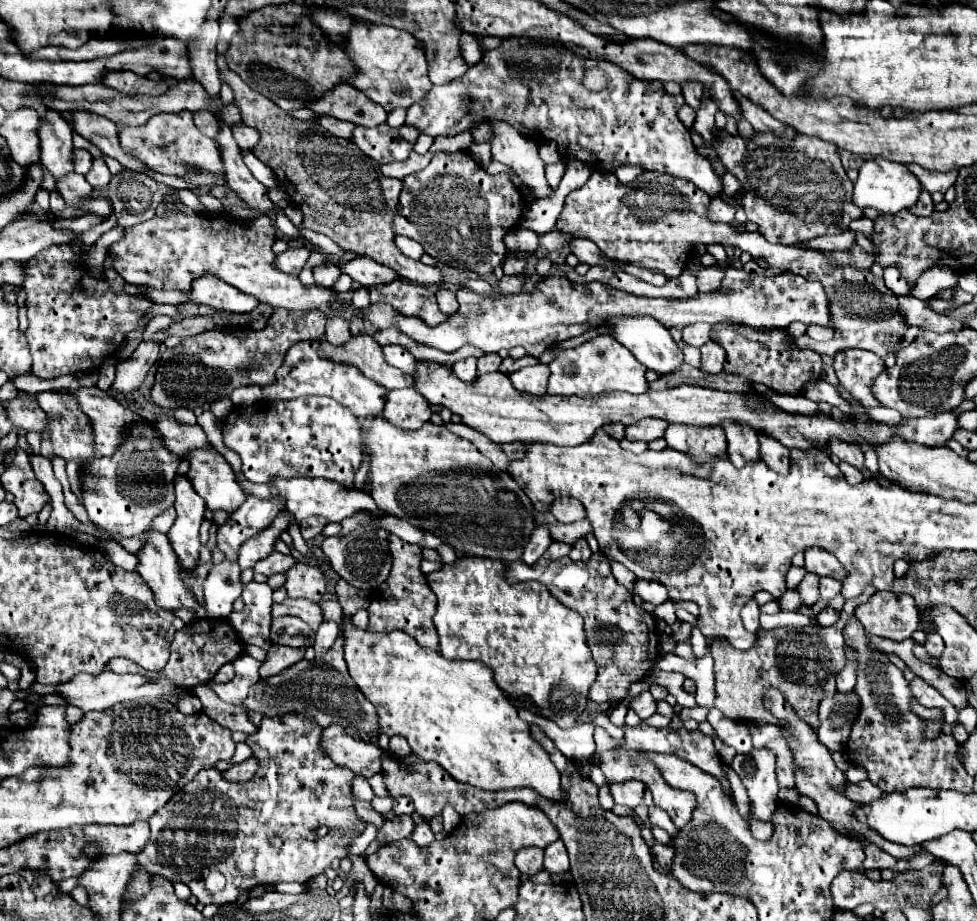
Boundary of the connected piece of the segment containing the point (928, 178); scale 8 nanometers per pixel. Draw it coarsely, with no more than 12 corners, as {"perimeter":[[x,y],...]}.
{"perimeter":[[908,165],[922,189],[946,191],[956,181],[956,171],[928,171]]}

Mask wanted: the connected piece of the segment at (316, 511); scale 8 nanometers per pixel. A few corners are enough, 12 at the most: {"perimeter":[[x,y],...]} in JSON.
{"perimeter":[[276,479],[296,521],[342,521],[360,509],[382,513],[362,489],[334,481]]}

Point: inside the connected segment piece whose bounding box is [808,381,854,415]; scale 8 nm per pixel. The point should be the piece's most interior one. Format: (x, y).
(818, 391)

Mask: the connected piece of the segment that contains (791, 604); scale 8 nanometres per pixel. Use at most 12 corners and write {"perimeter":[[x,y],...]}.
{"perimeter":[[786,589],[778,599],[780,611],[804,607],[796,589]]}

